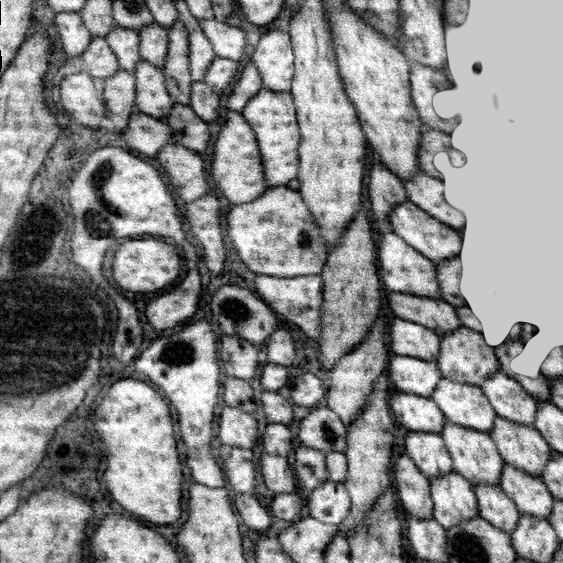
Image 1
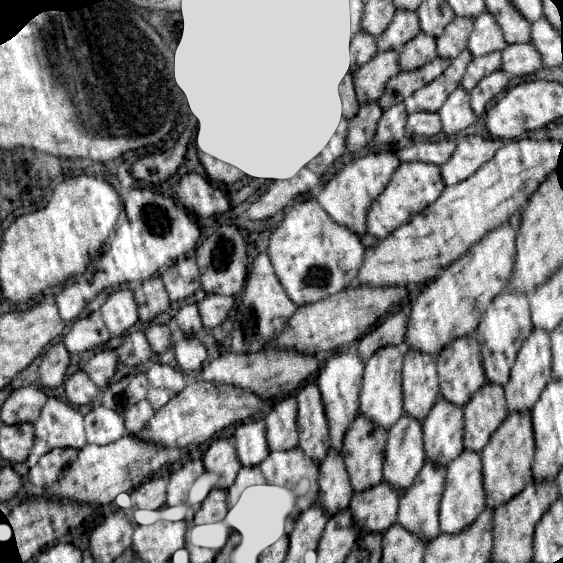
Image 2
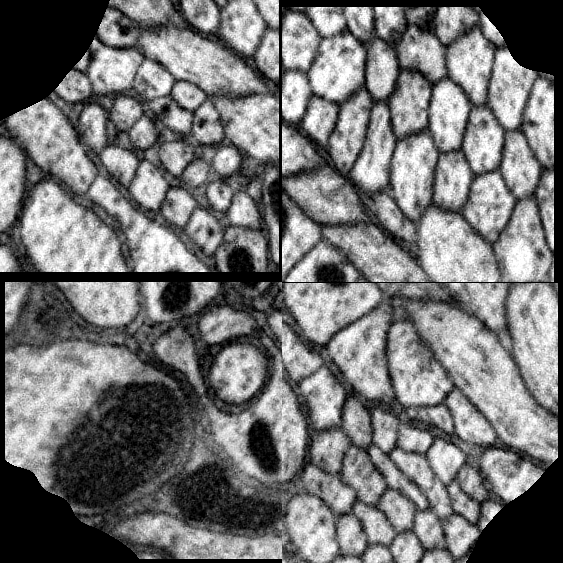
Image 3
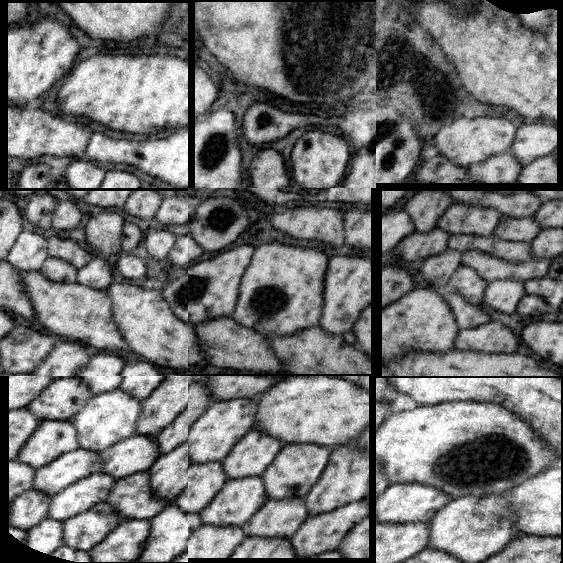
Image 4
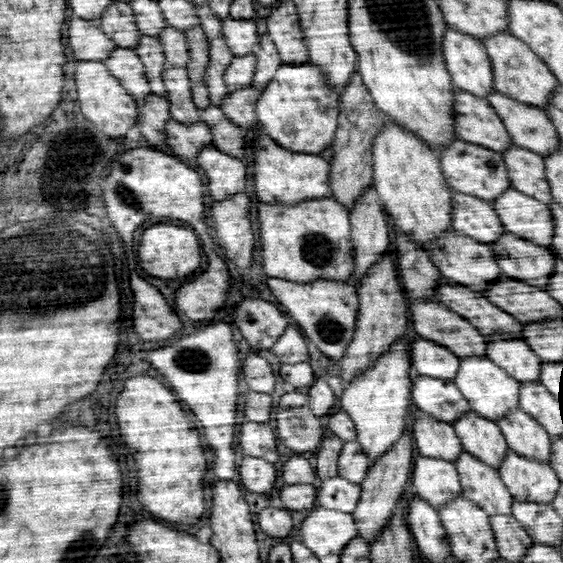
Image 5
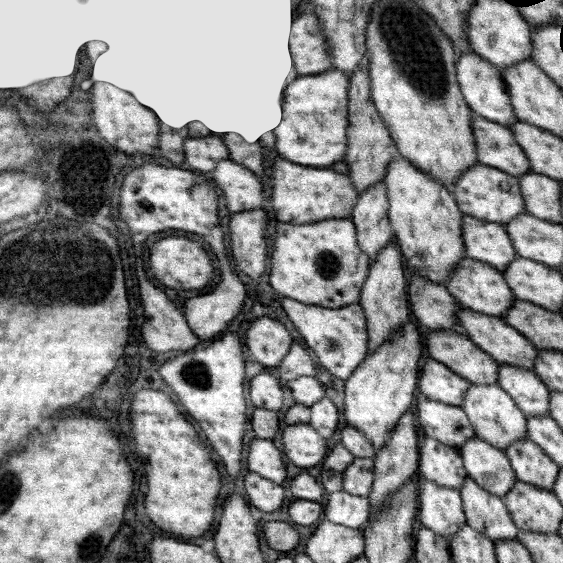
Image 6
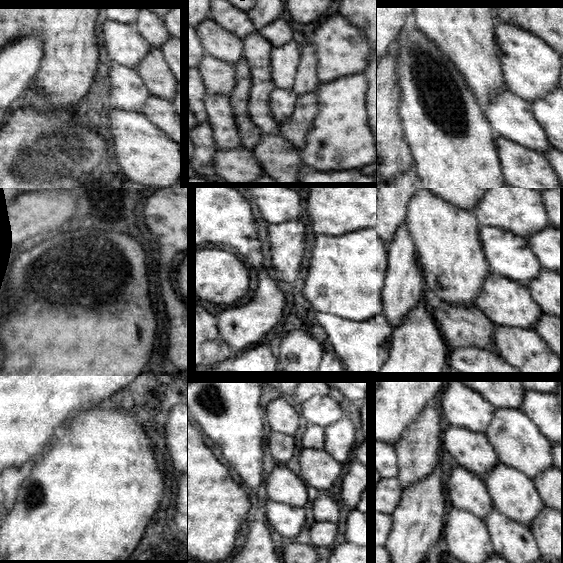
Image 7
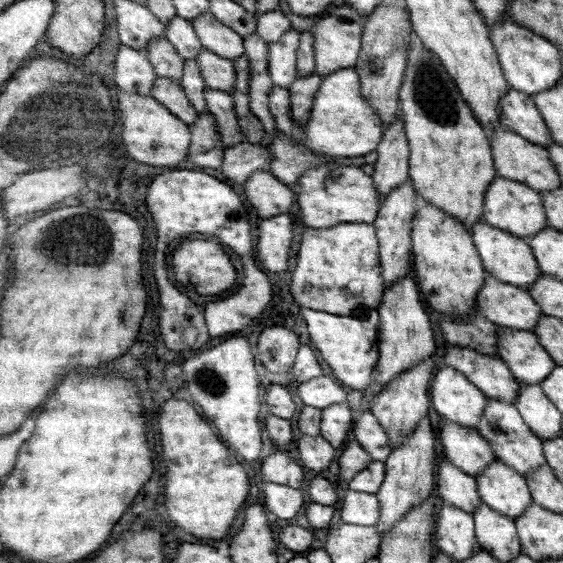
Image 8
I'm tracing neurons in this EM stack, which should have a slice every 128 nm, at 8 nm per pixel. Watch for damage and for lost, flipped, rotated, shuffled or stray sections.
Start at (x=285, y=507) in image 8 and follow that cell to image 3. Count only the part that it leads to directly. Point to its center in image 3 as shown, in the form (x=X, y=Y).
(x=121, y=164)

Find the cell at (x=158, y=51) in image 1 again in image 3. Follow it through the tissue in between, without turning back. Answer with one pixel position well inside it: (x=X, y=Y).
(x=399, y=510)

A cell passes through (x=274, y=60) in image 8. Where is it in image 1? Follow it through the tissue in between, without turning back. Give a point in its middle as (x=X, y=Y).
(x=229, y=43)

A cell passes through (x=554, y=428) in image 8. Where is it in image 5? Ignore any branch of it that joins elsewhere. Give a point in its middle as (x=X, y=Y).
(x=515, y=356)

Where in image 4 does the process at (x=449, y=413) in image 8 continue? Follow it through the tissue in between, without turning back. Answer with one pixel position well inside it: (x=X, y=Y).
(x=144, y=376)

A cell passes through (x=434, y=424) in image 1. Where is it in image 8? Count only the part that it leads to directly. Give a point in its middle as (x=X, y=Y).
(x=456, y=488)

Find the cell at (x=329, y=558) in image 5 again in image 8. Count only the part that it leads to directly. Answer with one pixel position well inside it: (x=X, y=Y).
(x=351, y=545)

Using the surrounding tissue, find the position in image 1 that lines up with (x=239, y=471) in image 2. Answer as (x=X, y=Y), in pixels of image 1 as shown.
(x=442, y=408)

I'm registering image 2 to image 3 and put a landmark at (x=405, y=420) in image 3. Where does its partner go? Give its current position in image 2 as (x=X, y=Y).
(x=413, y=151)

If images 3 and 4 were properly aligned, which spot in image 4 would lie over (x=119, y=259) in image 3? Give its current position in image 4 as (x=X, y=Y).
(x=169, y=117)

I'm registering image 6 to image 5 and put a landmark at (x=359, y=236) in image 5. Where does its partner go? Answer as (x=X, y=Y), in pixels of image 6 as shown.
(x=361, y=251)

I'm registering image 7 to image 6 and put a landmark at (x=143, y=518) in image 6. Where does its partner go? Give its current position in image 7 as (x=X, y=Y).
(x=164, y=531)

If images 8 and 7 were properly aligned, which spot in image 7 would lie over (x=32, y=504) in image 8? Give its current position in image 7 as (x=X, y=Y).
(x=53, y=519)

